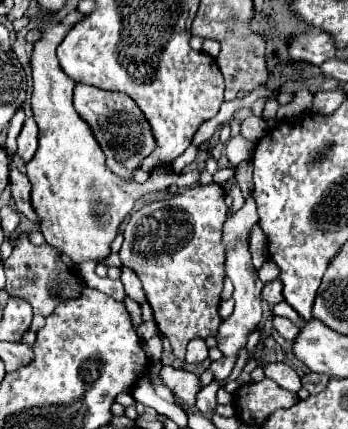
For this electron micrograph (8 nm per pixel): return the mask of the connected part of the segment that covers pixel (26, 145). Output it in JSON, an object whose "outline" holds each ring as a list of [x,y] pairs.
{"outline":[[[27,119],[19,137],[17,137],[17,155],[23,159],[23,161],[29,161],[35,151],[37,151],[37,135],[39,135],[39,129],[37,129],[37,123],[35,119]]]}

